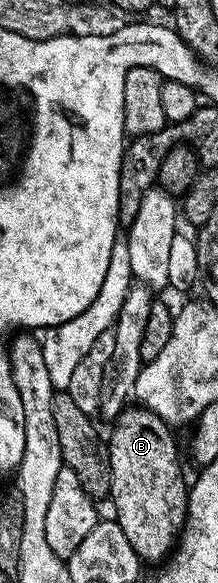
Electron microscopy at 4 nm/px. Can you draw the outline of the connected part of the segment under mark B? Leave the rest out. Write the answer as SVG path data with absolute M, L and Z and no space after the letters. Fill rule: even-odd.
M126 407L113 422L114 433L107 442L111 459L111 502L115 519L123 527L123 535L131 547L135 547L142 562L161 563L173 552L181 529L185 526L185 515L189 511L189 489L185 477L181 474L181 461L177 458L177 441L172 437L170 426L150 409Z

